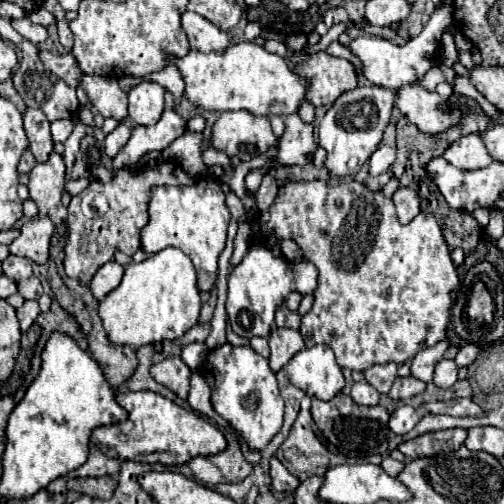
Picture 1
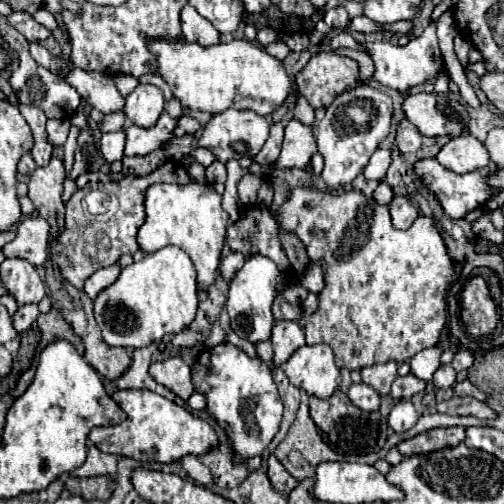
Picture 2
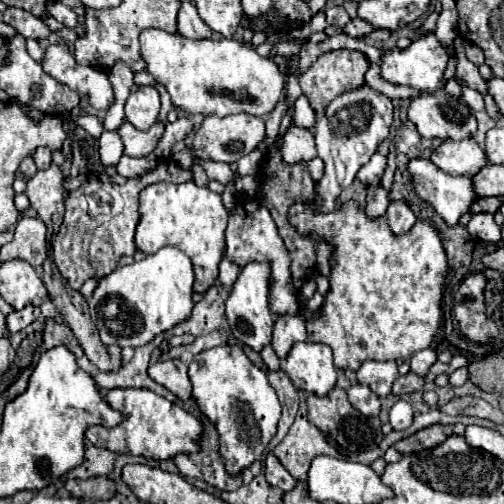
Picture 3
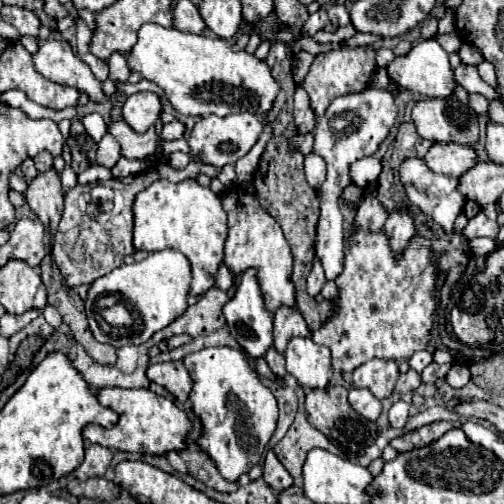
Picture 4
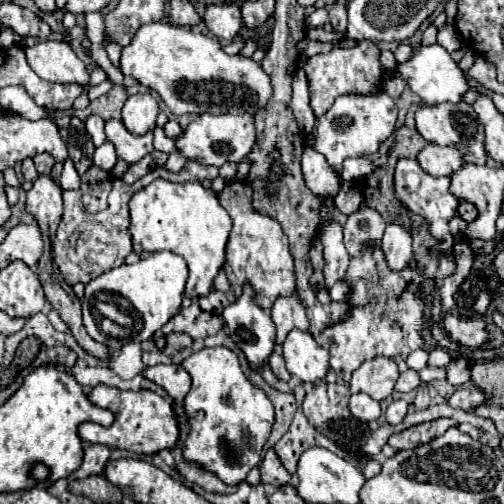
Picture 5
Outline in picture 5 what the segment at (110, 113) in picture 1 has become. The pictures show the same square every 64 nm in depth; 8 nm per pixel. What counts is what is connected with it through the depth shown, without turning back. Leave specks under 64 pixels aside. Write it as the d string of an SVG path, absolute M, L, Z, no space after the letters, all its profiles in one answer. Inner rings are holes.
M42 40L34 48L26 48L30 68L48 82L90 86L90 72L86 64L72 52L66 40Z

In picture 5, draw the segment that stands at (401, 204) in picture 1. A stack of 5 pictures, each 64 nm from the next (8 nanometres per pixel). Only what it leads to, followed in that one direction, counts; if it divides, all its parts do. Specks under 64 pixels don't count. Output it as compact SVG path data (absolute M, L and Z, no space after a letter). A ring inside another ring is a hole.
M386 224L386 232L382 236L382 250L392 270L406 268L412 258L412 234L402 224Z

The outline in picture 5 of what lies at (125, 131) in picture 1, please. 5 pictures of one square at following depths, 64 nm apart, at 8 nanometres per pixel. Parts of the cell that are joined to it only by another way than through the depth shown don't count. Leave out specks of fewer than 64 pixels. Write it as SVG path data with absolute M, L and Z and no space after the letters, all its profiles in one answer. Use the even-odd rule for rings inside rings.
M106 140L102 146L98 146L96 152L94 152L94 164L96 164L98 168L106 170L106 172L110 172L110 170L114 168L116 160L118 160L118 156L116 156L116 146L114 146L112 142L108 142L108 140Z

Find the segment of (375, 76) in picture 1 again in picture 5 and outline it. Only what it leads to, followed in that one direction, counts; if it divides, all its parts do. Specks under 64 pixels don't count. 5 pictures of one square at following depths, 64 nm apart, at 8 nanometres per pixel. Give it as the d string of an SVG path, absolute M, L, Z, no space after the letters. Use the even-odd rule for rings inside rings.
M432 44L432 46L420 46L410 60L402 62L396 66L396 72L402 76L402 80L410 86L412 92L416 92L422 102L426 104L440 104L440 102L460 102L462 94L470 88L468 82L464 80L462 70L458 68L458 64L450 58L450 54L440 46L440 44Z

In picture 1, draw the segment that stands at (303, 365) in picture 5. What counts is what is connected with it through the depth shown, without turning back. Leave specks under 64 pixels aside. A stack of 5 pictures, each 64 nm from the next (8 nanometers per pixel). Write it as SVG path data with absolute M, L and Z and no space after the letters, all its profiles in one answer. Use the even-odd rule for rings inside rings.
M326 344L300 350L286 364L286 374L296 388L320 400L332 400L344 388L342 368Z

